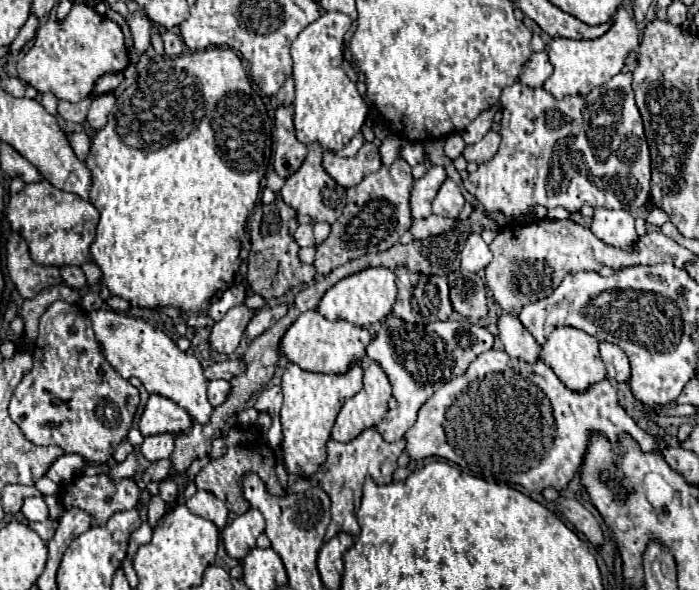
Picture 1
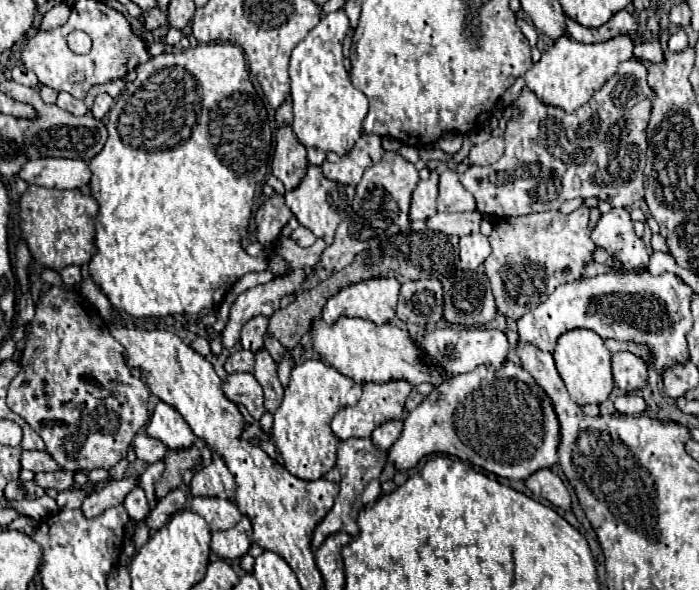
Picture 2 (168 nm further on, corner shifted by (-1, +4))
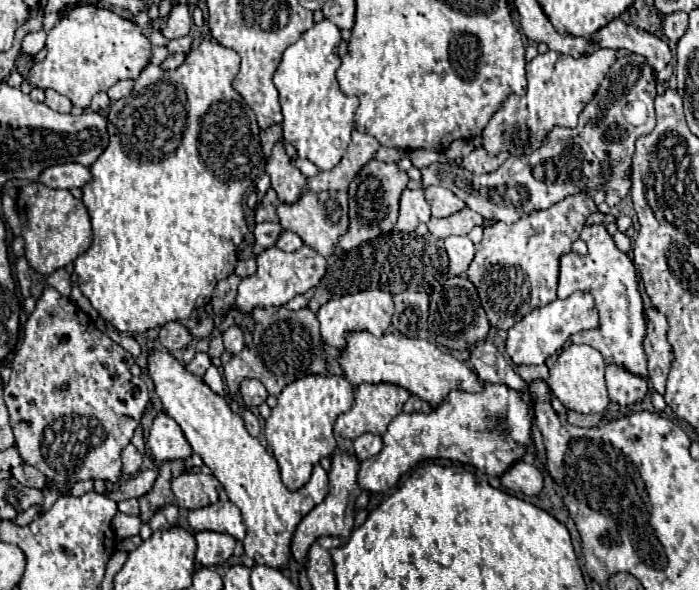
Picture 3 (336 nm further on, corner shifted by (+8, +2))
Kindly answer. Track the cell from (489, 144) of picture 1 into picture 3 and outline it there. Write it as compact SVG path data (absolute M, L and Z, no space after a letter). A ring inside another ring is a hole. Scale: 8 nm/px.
M476 147L470 155L464 157L462 165L464 165L464 169L468 169L470 173L492 173L492 171L496 171L506 159L508 159L508 153L502 153L502 155L498 155L498 157L490 157L482 147Z

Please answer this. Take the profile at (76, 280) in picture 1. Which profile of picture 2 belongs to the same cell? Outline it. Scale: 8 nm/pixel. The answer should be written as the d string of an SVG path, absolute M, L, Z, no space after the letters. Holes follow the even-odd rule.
M69 265L69 267L61 269L59 275L67 285L79 285L81 283L81 267L79 265Z

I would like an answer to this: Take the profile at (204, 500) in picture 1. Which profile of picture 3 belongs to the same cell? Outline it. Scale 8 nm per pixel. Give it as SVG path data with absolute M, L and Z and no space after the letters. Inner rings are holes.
M218 501L214 505L194 509L188 513L188 523L194 531L216 531L216 533L228 533L234 539L246 537L246 525L242 523L240 509L226 501Z

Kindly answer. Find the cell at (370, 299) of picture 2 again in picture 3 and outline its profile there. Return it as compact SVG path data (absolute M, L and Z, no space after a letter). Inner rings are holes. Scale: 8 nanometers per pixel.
M360 291L354 295L344 295L338 299L330 299L326 305L318 309L318 321L322 339L342 351L346 347L346 335L354 331L370 331L372 335L380 337L390 327L390 319L394 313L394 301L388 291Z

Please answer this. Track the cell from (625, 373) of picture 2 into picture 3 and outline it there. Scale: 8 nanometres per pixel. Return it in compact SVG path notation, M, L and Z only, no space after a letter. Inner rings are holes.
M620 365L606 367L606 385L610 401L618 403L620 407L642 403L648 393L648 383L642 377L626 373L626 369L622 369Z

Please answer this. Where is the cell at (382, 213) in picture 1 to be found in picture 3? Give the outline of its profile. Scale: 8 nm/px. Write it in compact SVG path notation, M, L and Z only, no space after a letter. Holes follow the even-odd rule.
M376 159L368 161L348 187L350 233L346 233L346 237L342 237L342 241L338 241L336 255L340 255L342 251L350 251L350 249L378 237L380 233L392 231L396 225L396 219L398 219L398 199L400 199L402 191L406 189L406 185L408 185L408 175L396 163L382 163Z

